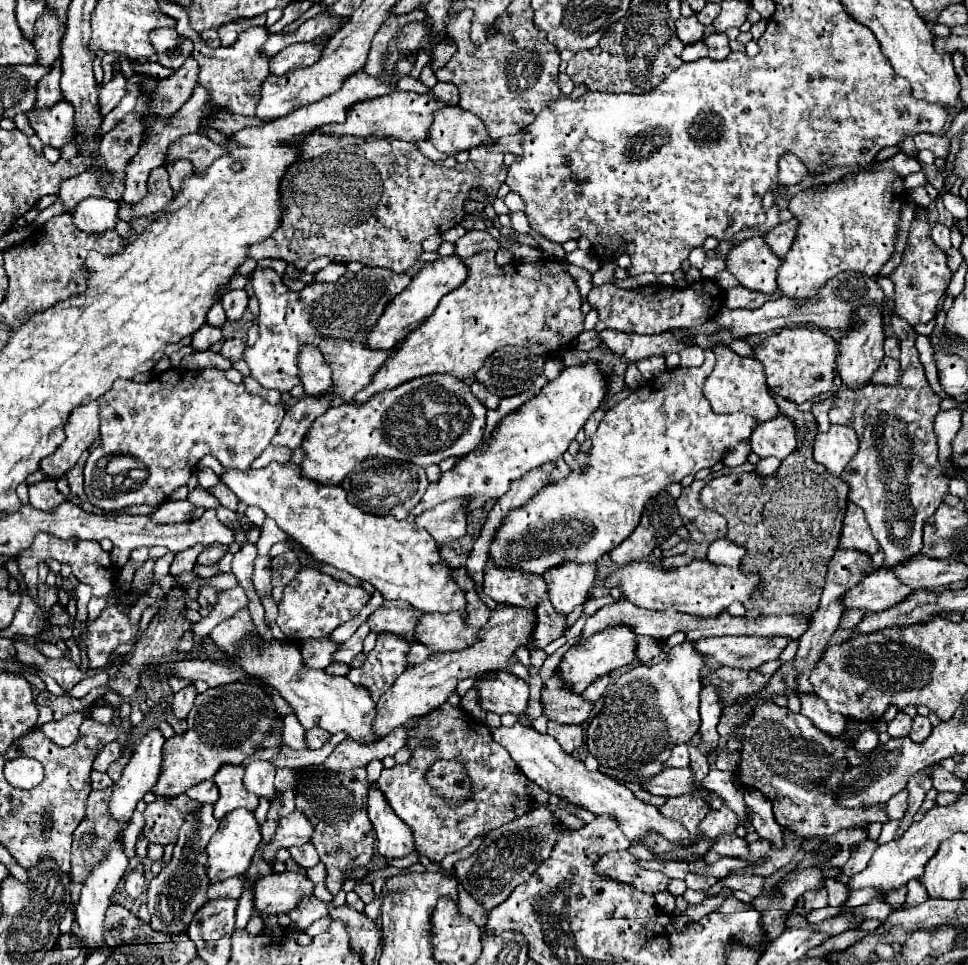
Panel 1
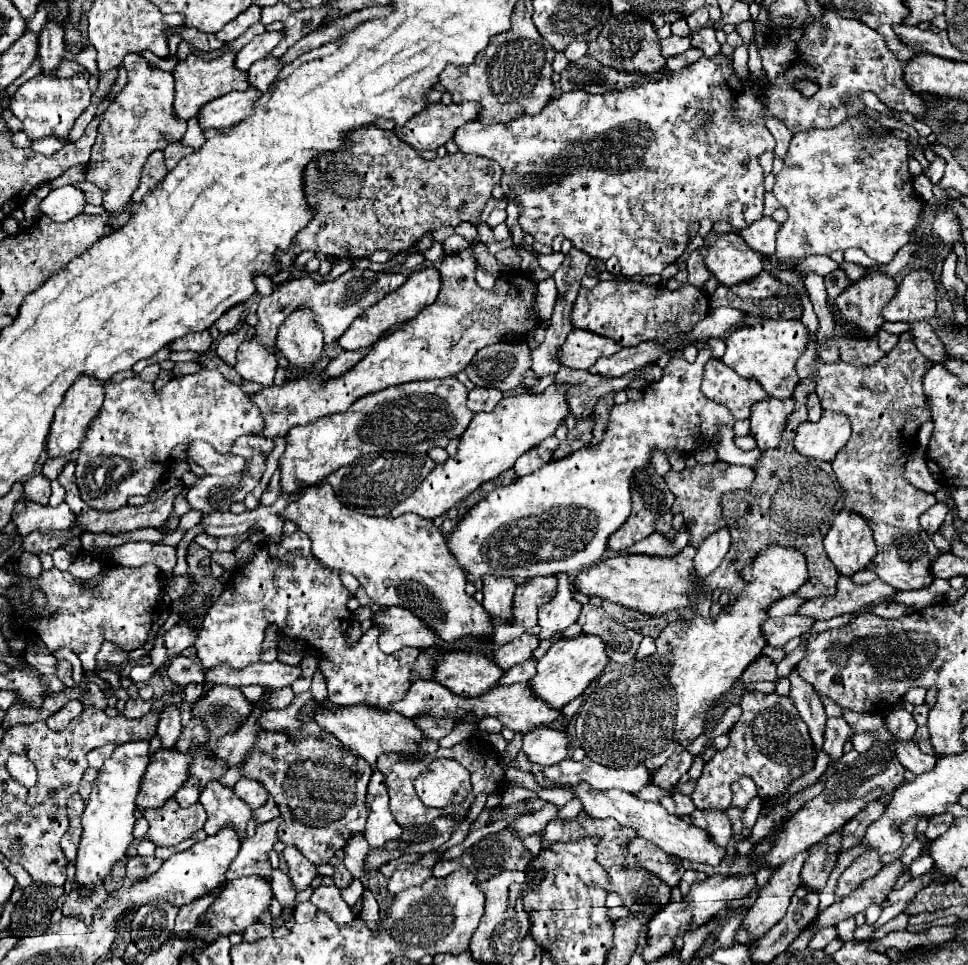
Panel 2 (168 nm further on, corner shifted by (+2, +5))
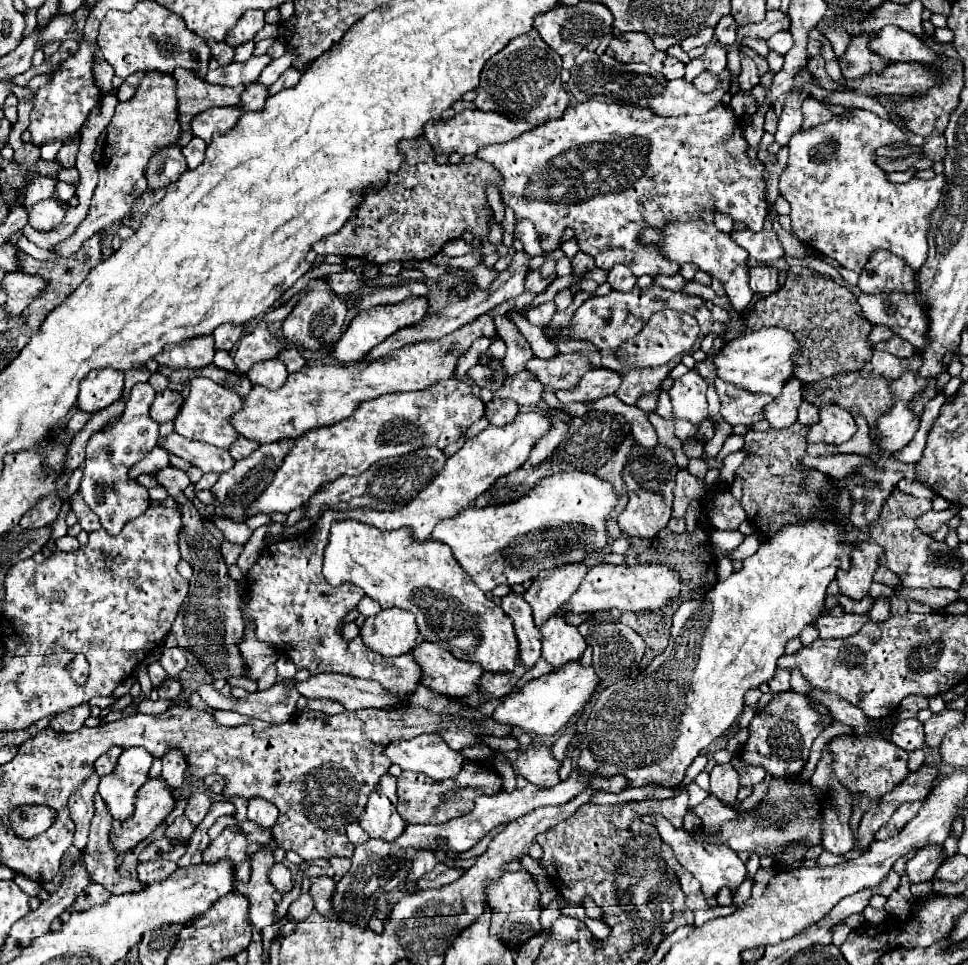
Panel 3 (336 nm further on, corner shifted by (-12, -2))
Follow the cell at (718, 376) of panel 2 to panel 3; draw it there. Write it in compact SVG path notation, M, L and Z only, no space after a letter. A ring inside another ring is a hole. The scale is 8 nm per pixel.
M722 379L714 381L716 393L720 397L720 413L726 423L730 425L754 425L756 421L764 419L764 405L772 401L770 395L750 393L742 387L736 387L734 383L726 383Z

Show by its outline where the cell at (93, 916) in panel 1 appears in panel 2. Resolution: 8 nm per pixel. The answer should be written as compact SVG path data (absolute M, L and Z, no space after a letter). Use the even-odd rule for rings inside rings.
M140 740L138 742L126 742L126 744L116 746L112 756L98 770L98 778L96 778L96 790L98 792L90 792L88 804L84 808L84 814L82 814L82 840L80 840L78 854L76 854L76 880L80 882L80 886L84 886L84 892L82 892L84 898L88 898L88 890L96 882L102 882L112 872L112 866L118 860L124 858L126 848L134 840L132 838L132 826L136 822L136 818L134 818L134 800L136 800L136 794L140 790L140 780L144 776L148 760L150 760L148 758L148 742L140 742Z

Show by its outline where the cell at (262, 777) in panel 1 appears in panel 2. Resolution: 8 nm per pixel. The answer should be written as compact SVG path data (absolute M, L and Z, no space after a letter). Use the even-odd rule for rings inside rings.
M240 778L234 786L234 794L244 800L250 808L260 808L264 806L264 802L268 800L268 792L264 788L260 788L260 784L248 780L248 778Z

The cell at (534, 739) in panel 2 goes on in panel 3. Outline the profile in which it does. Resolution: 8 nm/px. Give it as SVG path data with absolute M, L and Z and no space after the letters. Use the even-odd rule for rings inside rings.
M546 745L526 747L512 765L516 773L524 775L534 785L552 787L560 781L560 775L558 775L560 761L552 755L552 749Z

